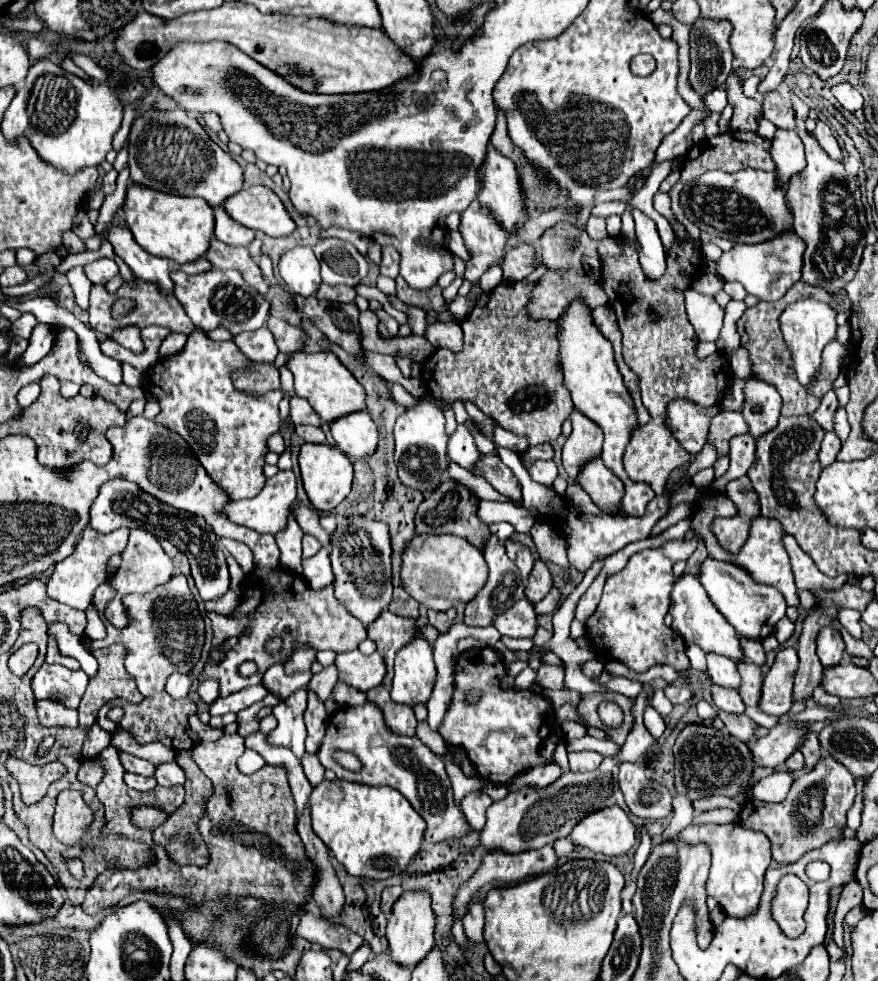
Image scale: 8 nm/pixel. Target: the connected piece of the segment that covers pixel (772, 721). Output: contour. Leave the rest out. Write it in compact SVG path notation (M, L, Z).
M746 707L744 712L757 725L772 729L778 724L779 718L764 714L758 707Z

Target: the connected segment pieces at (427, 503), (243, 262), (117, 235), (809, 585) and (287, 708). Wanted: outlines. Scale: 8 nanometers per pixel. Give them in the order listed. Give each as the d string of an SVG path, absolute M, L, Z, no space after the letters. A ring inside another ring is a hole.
M444 478L444 482L438 486L438 490L426 498L416 512L416 532L428 532L428 534L456 534L466 538L476 548L484 548L484 540L492 536L486 524L482 524L476 516L478 500L460 484L456 484L452 478Z
M214 238L212 248L208 248L206 260L212 264L212 268L218 268L218 270L228 270L228 268L238 270L244 276L244 280L262 294L268 290L268 284L264 282L258 264L250 260L248 248L244 246L228 246Z
M124 226L110 228L108 240L112 242L116 256L120 256L138 278L148 280L150 284L156 284L160 292L164 292L164 296L174 294L174 284L170 280L170 260L148 254L132 238L132 232Z
M784 534L784 548L790 556L790 564L792 564L792 572L796 578L796 586L804 588L804 590L814 590L814 588L838 588L840 584L846 582L846 576L836 576L836 578L828 578L824 576L812 558L808 558L804 554L804 550L796 544L792 534Z
M300 688L284 702L276 704L272 708L272 714L278 720L278 726L268 734L268 744L272 746L284 746L294 752L298 760L304 758L304 740L306 740L306 728L304 728L304 710L306 710L306 688Z

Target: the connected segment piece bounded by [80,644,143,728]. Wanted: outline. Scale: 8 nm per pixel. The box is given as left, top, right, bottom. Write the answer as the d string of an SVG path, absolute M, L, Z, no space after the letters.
M112 644L108 648L94 650L92 654L98 658L100 670L94 678L90 678L90 684L82 698L82 728L90 726L96 720L98 710L112 698L123 698L133 704L138 704L143 699L134 680L124 670L122 644Z

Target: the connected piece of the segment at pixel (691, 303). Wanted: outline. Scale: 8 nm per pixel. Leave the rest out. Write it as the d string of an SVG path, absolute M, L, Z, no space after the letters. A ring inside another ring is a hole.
M694 290L688 292L686 308L688 308L688 320L690 324L694 324L699 341L714 342L722 328L724 310L714 302L712 296L704 296Z

